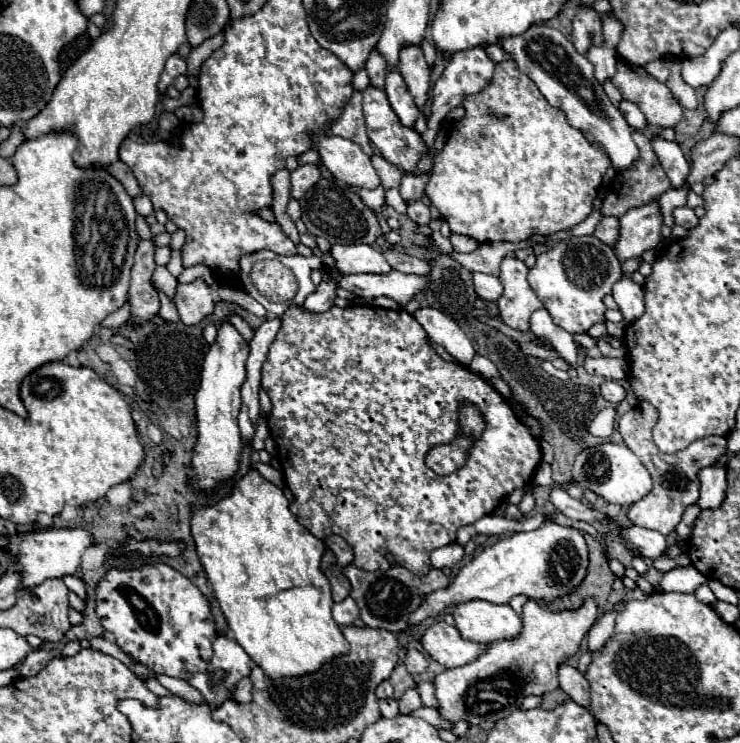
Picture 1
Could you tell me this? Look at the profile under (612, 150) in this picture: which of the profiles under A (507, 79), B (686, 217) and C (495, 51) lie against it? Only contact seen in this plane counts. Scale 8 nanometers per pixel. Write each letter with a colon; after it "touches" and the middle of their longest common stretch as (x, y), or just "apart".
A: touches (562, 110)
B: apart
C: touches (506, 50)

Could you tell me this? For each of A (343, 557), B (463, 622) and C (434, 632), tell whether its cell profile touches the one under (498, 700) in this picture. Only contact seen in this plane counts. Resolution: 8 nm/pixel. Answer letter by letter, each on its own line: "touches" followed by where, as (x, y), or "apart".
A: apart
B: touches (517, 636)
C: touches (469, 662)

